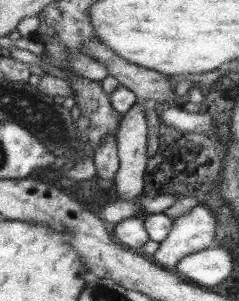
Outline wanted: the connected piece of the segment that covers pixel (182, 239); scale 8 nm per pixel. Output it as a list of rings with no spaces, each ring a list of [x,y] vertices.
[[[198,203],[185,215],[173,219],[171,230],[167,237],[158,243],[152,256],[159,265],[173,268],[186,255],[213,245],[215,224],[215,215]]]

